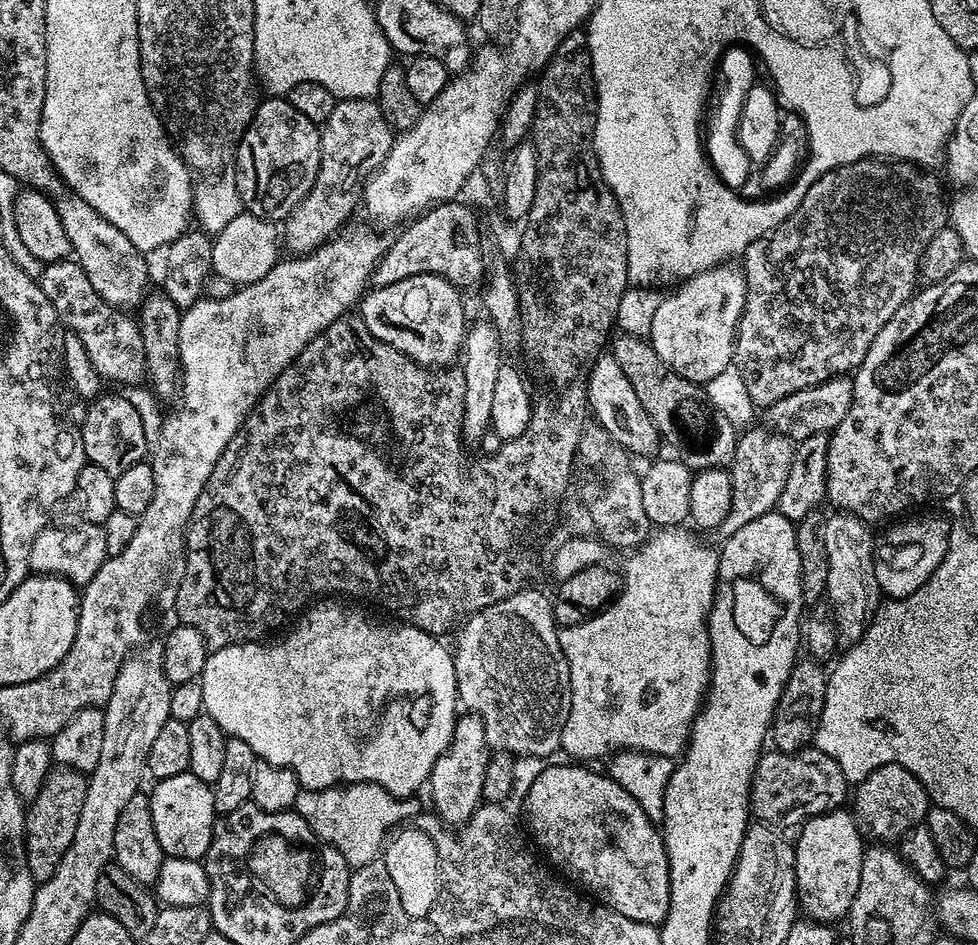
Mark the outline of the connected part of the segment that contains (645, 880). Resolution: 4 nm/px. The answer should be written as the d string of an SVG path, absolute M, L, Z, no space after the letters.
M576 762L562 766L549 763L542 774L534 778L534 786L530 786L522 800L528 811L528 824L532 827L531 839L536 839L544 847L543 855L557 873L563 874L585 893L593 892L588 894L605 908L613 908L618 914L636 922L659 926L670 910L670 870L661 829L652 825L655 824L653 817L646 815L642 806L638 806L638 802L634 802L618 782L611 780L603 771L591 772L588 768L591 767Z

